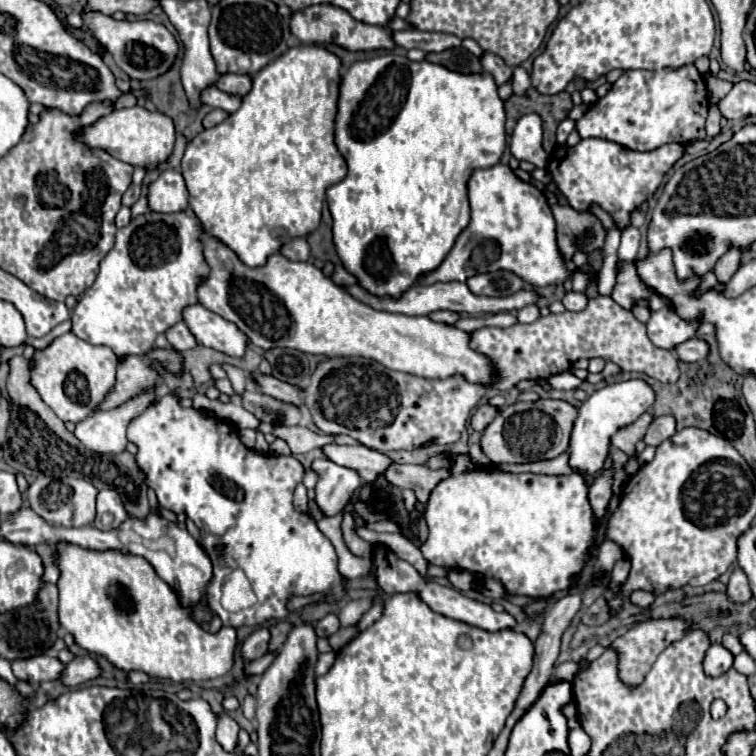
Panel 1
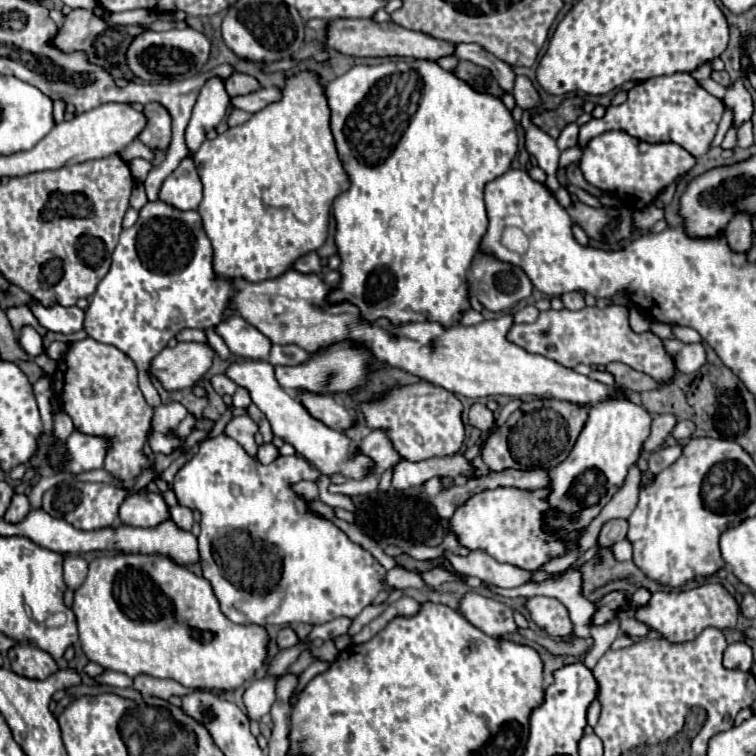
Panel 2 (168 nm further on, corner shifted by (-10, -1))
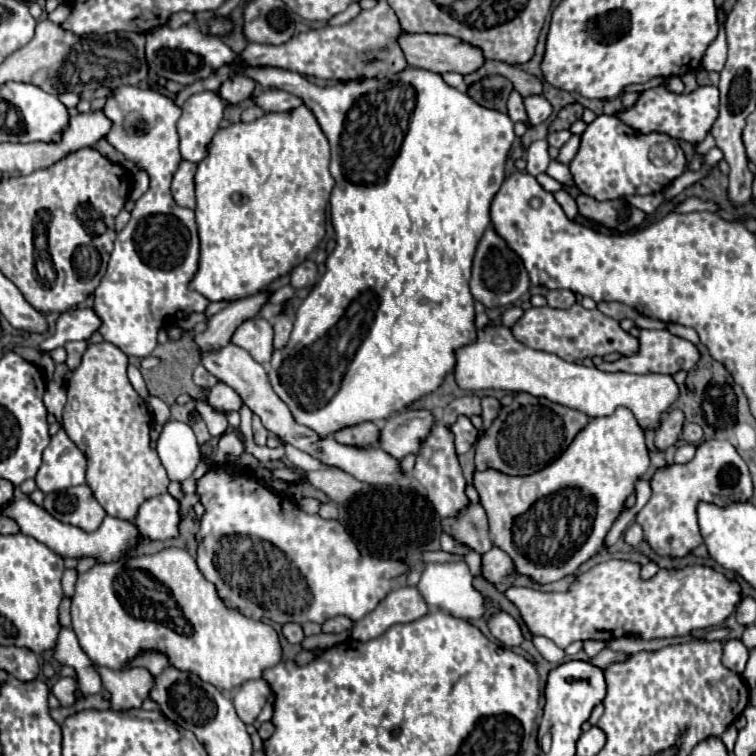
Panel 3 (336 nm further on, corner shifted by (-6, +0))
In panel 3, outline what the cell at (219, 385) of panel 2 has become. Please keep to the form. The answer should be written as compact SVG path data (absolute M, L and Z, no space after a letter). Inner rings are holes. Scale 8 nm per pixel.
M197 365L197 367L195 367L195 371L193 371L193 381L195 381L199 387L203 387L203 389L213 387L213 385L217 383L217 379L215 379L211 373L207 373L207 369L203 369L203 365Z

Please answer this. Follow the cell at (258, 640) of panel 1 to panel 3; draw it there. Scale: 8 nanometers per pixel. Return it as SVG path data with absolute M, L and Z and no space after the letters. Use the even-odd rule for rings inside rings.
M287 623L283 625L283 635L287 637L289 643L301 643L303 641L303 627L299 623Z

